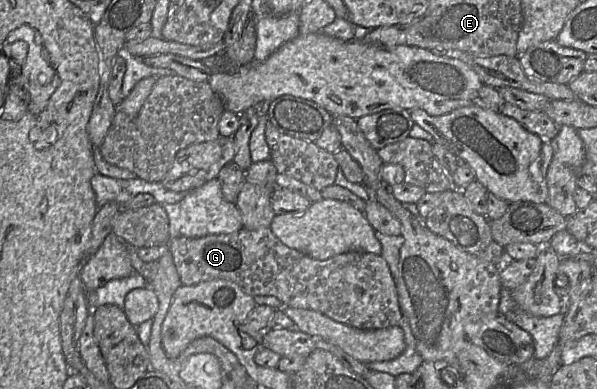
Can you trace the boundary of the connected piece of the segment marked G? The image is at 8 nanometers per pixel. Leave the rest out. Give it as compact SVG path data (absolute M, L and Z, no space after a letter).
M243 227L242 229L229 233L229 234L215 234L207 235L199 238L190 238L184 236L173 236L166 243L168 250L172 254L173 262L178 272L180 281L182 285L190 286L200 282L214 280L214 279L224 279L232 281L238 284L245 293L251 296L266 296L271 295L278 298L281 302L282 307L292 307L292 308L302 308L321 312L322 314L330 317L331 319L365 330L372 329L383 329L392 326L400 326L402 320L402 313L398 302L398 292L395 280L390 272L389 266L386 260L381 257L381 255L366 253L366 252L345 252L336 256L333 256L326 260L316 260L307 256L295 249L289 248L283 244L273 232L267 228L258 228L254 230L247 229Z

